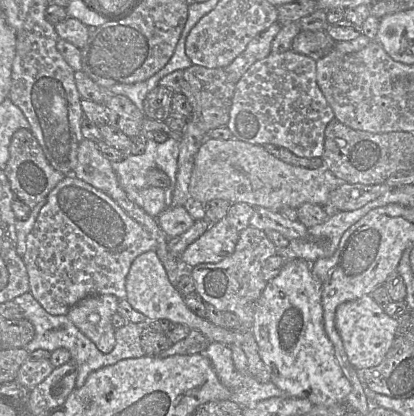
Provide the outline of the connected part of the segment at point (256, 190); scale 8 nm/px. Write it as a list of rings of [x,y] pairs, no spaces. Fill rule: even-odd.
[[[207,137],[194,159],[189,195],[203,205],[214,199],[247,203],[279,211],[284,207],[297,209],[304,203],[325,206],[331,192],[341,182],[325,166],[316,169],[285,163],[267,152],[262,145],[235,137],[227,140]]]

